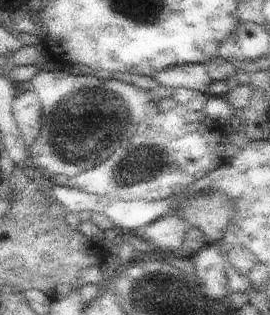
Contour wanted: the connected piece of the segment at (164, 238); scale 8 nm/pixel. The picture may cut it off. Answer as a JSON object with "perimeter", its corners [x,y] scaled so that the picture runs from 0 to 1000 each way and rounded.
{"perimeter":[[[622,679],[563,705],[519,743],[544,765],[570,771],[589,797],[670,800],[681,797],[685,759],[711,717],[696,698],[644,679]]]}

